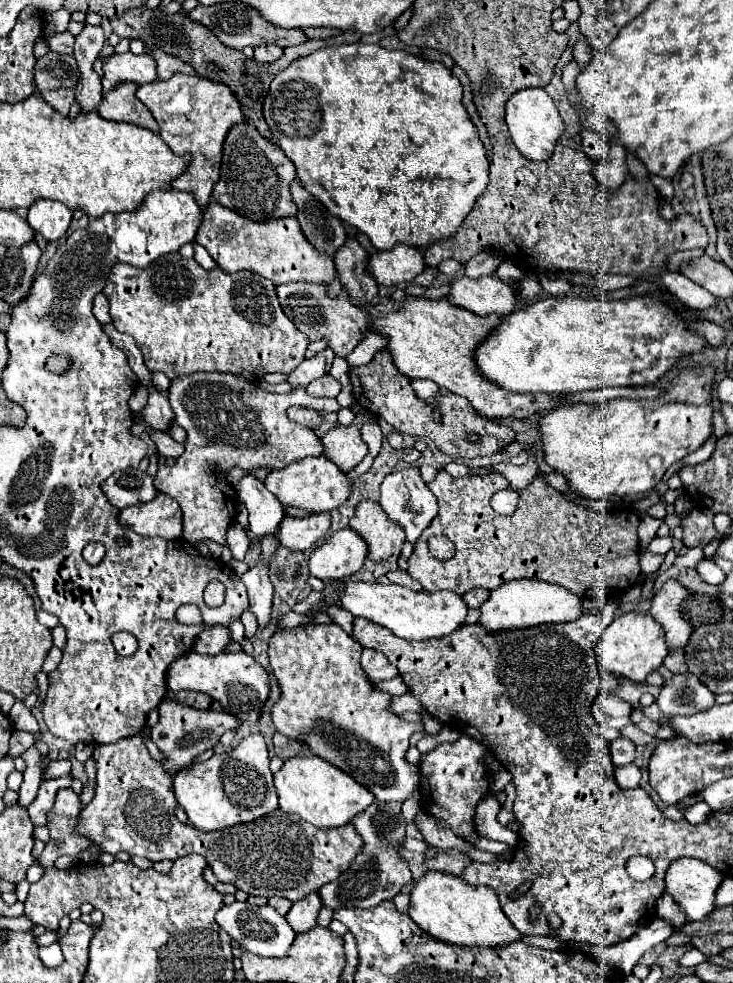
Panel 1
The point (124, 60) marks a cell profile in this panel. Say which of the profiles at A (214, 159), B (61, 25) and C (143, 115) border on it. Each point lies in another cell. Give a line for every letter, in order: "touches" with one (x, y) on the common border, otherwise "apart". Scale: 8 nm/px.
A: touches (149, 82)
B: apart
C: touches (121, 82)

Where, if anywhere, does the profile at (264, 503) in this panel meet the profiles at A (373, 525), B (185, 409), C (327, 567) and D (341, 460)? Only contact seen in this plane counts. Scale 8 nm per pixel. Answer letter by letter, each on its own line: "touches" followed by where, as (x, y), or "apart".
A: apart
B: touches (235, 492)
C: apart
D: apart

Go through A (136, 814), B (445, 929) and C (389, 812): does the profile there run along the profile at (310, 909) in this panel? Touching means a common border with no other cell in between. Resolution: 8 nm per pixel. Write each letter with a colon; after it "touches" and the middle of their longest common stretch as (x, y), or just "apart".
A: touches (305, 896)
B: apart
C: touches (320, 899)

